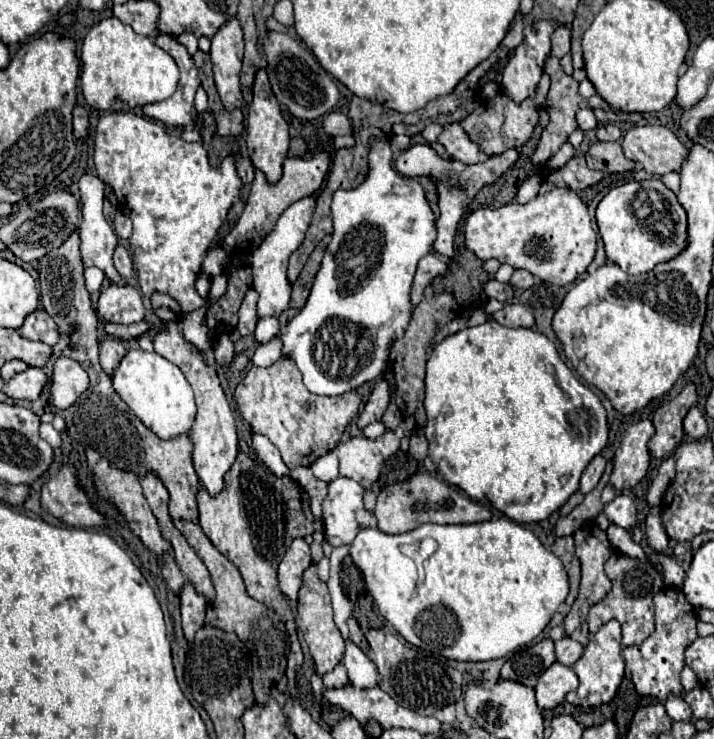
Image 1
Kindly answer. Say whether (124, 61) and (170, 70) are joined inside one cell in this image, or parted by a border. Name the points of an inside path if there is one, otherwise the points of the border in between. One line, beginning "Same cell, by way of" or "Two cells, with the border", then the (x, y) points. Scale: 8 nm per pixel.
Same cell, by way of (169, 68)

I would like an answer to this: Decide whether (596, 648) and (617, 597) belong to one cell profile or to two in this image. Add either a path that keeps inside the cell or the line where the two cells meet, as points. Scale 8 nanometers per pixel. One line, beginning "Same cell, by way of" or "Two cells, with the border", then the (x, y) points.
Two cells, with the border (590, 634), (595, 634), (606, 622), (616, 619), (621, 624), (621, 647), (623, 649)

